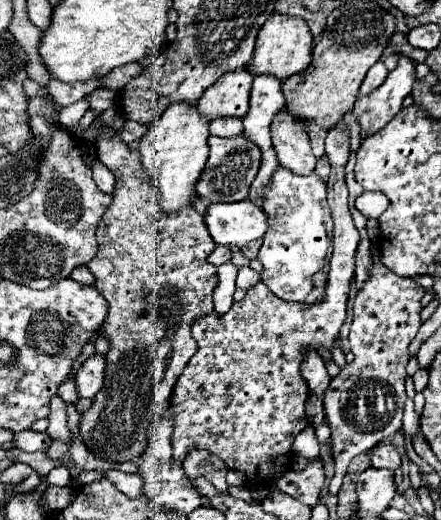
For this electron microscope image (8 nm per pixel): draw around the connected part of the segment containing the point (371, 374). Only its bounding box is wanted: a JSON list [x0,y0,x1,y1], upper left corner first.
[324,263,424,495]

